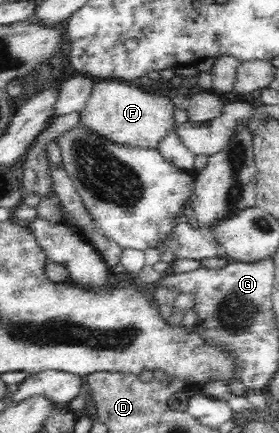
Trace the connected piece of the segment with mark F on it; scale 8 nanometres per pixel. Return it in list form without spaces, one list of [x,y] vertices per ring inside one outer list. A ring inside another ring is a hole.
[[[113,78],[96,81],[90,100],[87,100],[86,106],[79,112],[79,117],[91,133],[99,134],[105,141],[115,142],[117,145],[158,149],[161,140],[175,130],[175,110],[175,105],[167,96],[151,94]]]

